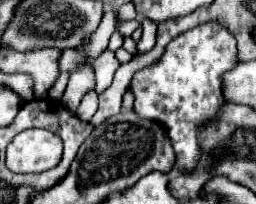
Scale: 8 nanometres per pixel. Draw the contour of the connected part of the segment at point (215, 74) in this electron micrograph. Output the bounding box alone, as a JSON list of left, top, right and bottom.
[128,22,238,172]

